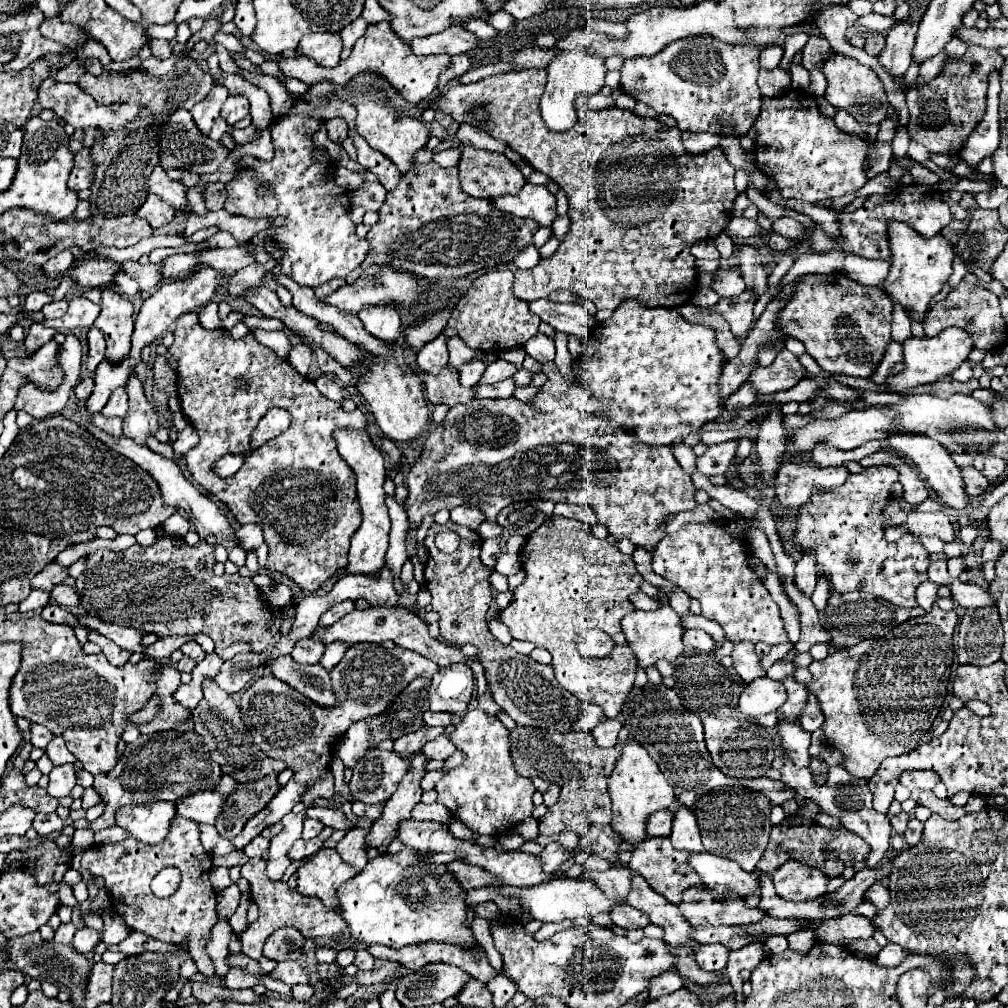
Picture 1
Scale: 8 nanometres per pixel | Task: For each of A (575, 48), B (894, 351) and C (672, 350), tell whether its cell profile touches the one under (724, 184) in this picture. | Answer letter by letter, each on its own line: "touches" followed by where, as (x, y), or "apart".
A: touches (543, 118)
B: apart
C: touches (639, 303)

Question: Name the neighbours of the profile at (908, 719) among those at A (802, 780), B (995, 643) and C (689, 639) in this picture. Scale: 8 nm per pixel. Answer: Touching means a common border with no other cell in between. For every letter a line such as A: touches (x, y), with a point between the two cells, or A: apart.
A: touches (852, 775)
B: touches (953, 646)
C: apart

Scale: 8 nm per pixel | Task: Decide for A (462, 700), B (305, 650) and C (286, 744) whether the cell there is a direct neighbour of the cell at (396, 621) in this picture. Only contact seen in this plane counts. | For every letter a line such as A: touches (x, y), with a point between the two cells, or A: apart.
A: touches (453, 663)
B: touches (318, 640)
C: touches (412, 650)

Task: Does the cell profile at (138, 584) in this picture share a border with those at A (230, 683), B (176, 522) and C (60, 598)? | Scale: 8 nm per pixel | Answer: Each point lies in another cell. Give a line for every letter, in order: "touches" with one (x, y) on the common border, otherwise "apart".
A: touches (242, 652)
B: touches (171, 535)
C: touches (78, 596)

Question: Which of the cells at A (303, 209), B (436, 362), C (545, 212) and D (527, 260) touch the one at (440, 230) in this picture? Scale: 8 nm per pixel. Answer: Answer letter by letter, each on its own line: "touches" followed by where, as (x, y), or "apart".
A: touches (368, 248)
B: apart
C: touches (513, 214)
D: touches (519, 253)

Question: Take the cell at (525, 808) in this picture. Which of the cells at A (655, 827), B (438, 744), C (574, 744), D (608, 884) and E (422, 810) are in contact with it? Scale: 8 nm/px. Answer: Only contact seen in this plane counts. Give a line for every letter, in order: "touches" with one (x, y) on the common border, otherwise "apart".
A: apart
B: touches (451, 741)
C: touches (513, 759)
D: apart
E: touches (445, 807)

